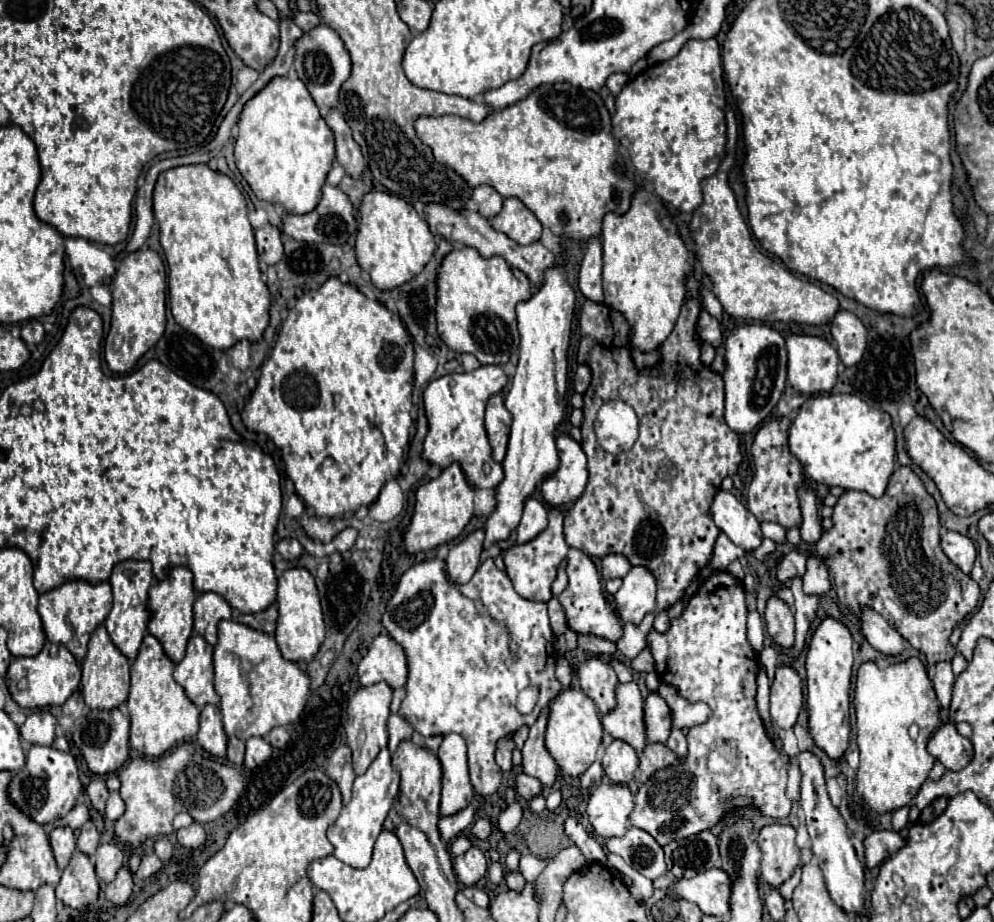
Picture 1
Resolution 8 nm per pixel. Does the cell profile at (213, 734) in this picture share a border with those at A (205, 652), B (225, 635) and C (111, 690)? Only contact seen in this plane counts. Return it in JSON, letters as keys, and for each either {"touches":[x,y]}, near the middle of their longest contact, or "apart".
{"A":{"touches":[210,703]},"B":{"touches":[222,721]},"C":"apart"}

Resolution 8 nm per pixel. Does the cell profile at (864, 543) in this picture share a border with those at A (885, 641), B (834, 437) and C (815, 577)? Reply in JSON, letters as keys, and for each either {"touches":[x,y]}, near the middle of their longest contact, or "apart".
{"A":{"touches":[883,619]},"B":{"touches":[869,493]},"C":{"touches":[826,566]}}

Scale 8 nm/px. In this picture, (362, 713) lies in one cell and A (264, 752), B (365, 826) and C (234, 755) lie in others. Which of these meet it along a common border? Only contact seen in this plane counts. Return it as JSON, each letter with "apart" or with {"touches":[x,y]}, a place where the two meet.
{"A":"apart","B":{"touches":[372,761]},"C":"apart"}

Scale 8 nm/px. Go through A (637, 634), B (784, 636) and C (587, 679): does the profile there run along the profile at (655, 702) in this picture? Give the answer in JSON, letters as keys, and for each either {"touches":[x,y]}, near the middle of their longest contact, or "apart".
{"A":"apart","B":"apart","C":"apart"}

